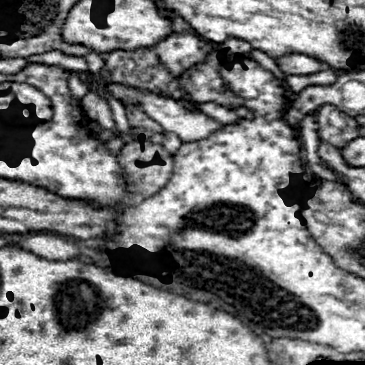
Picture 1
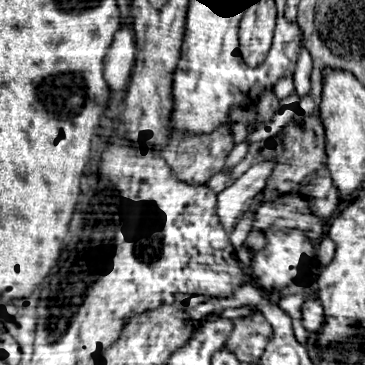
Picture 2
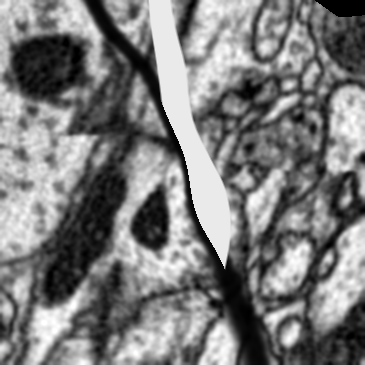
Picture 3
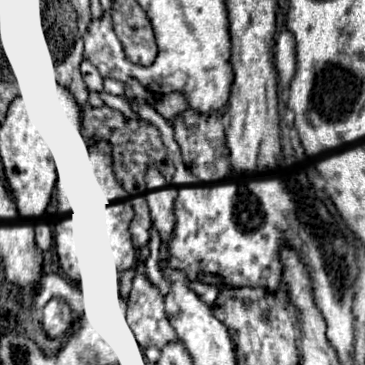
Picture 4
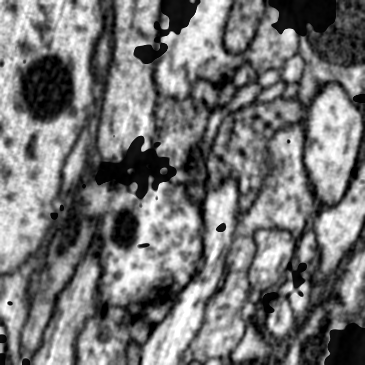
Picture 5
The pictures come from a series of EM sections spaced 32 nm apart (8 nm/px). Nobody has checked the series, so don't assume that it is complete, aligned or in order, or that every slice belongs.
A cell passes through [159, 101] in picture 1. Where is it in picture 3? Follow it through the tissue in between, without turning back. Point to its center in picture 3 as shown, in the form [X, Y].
[261, 207]

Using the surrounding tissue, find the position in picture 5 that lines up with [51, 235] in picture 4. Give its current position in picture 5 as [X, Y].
[298, 247]

